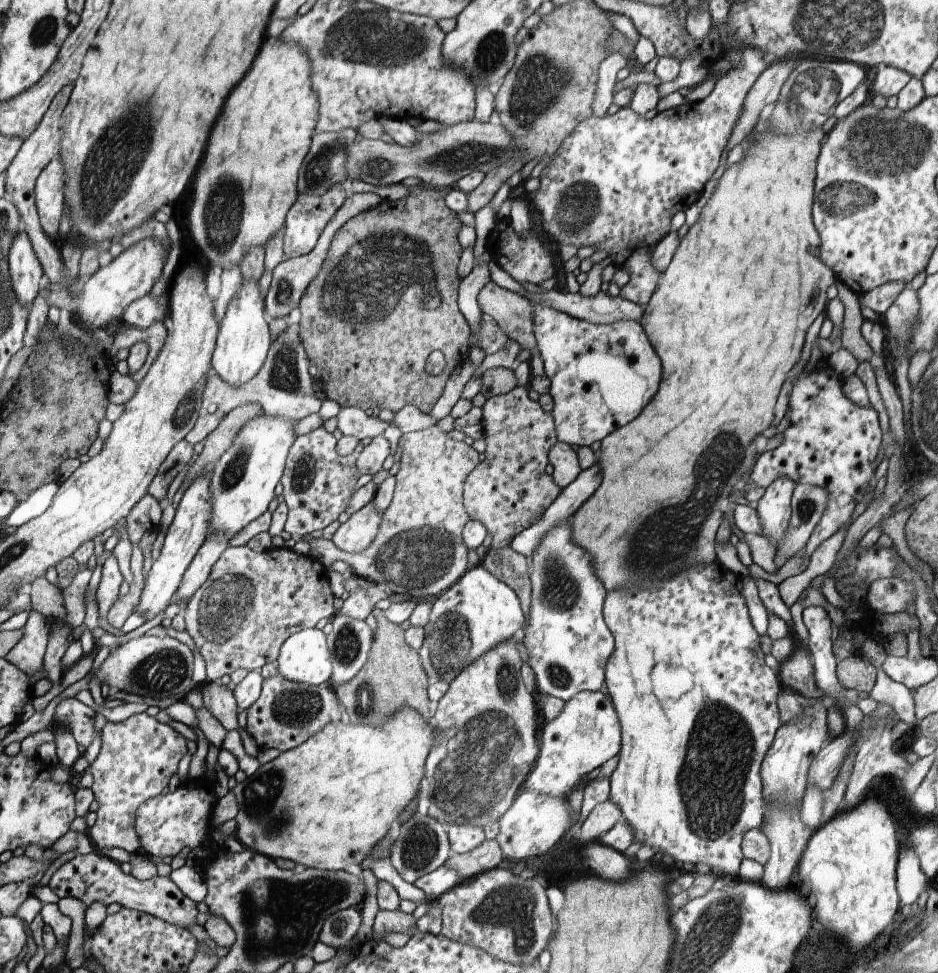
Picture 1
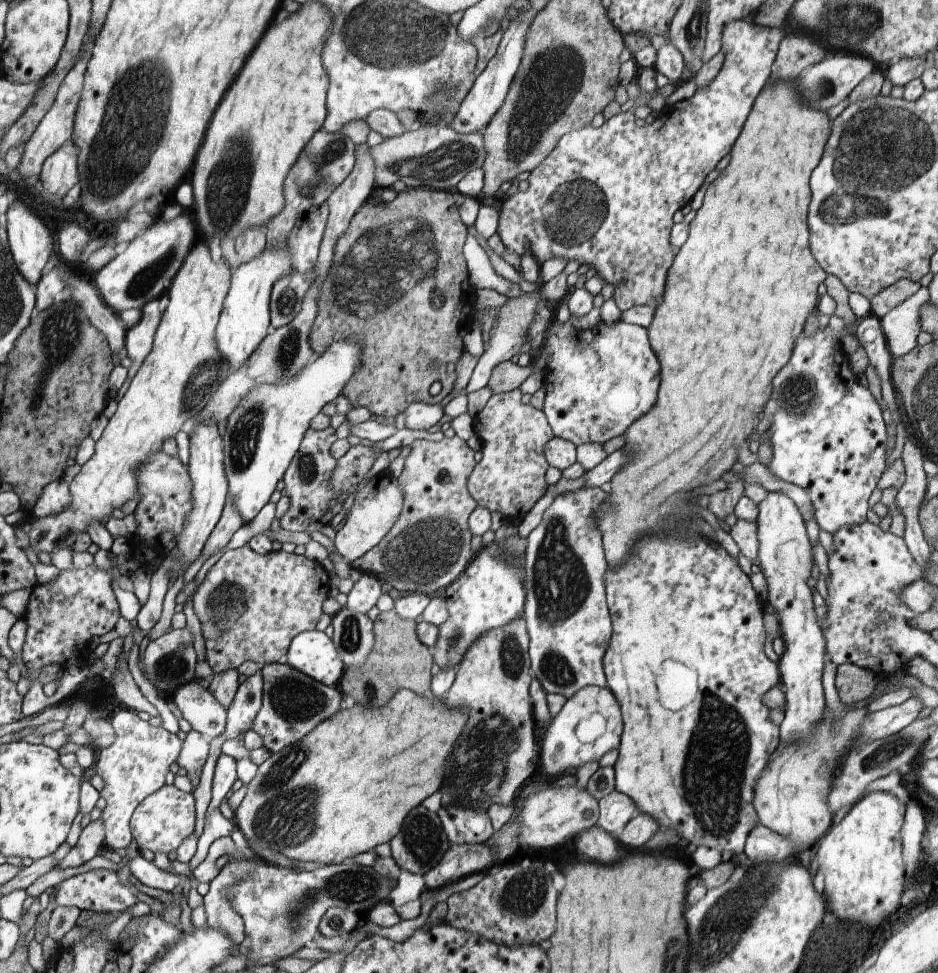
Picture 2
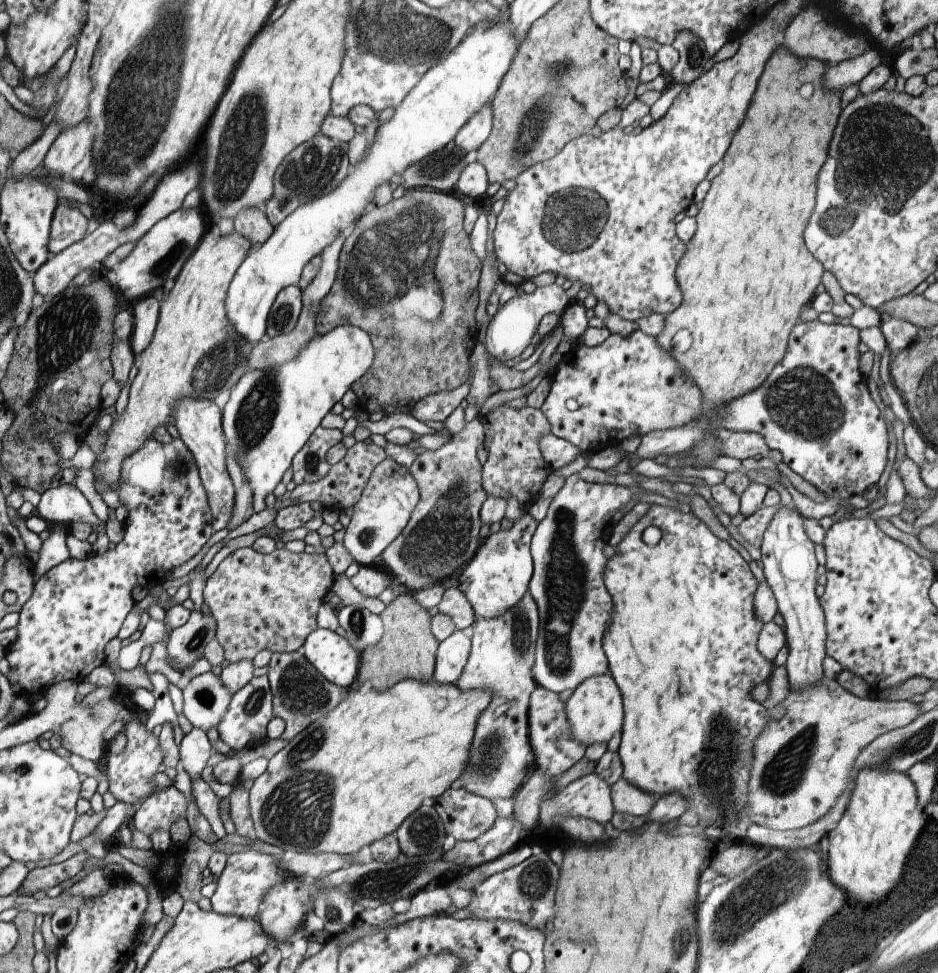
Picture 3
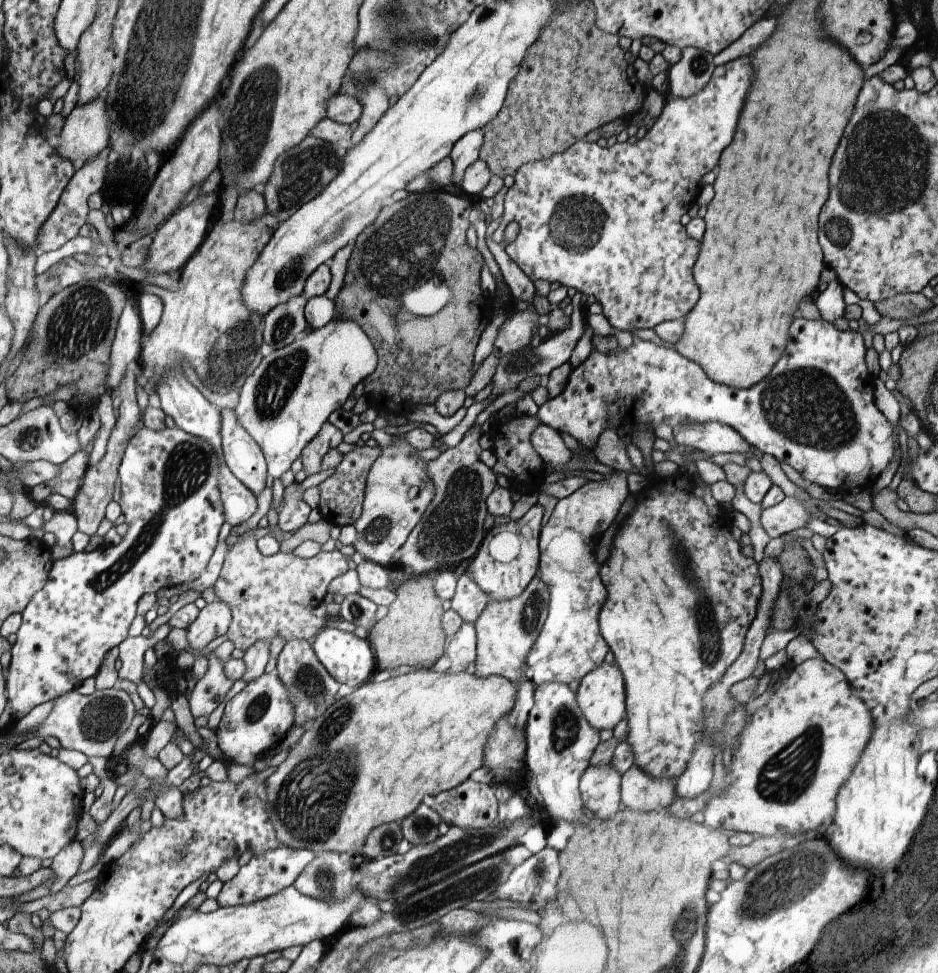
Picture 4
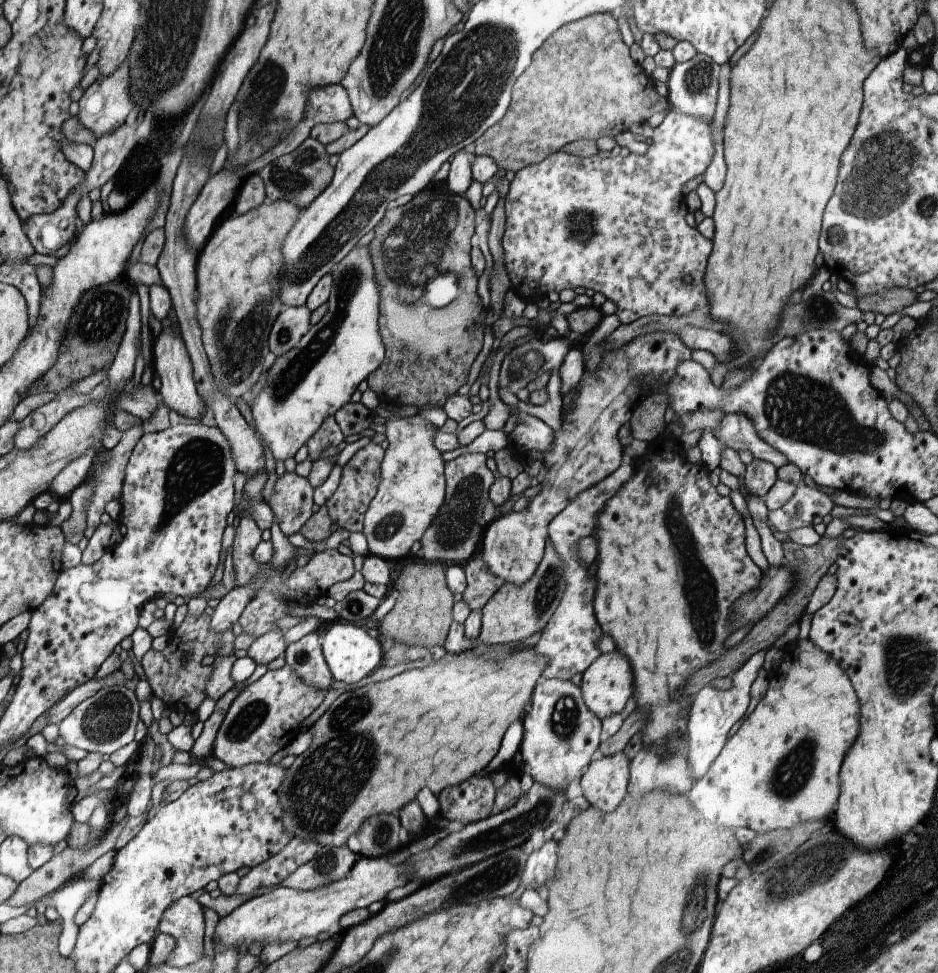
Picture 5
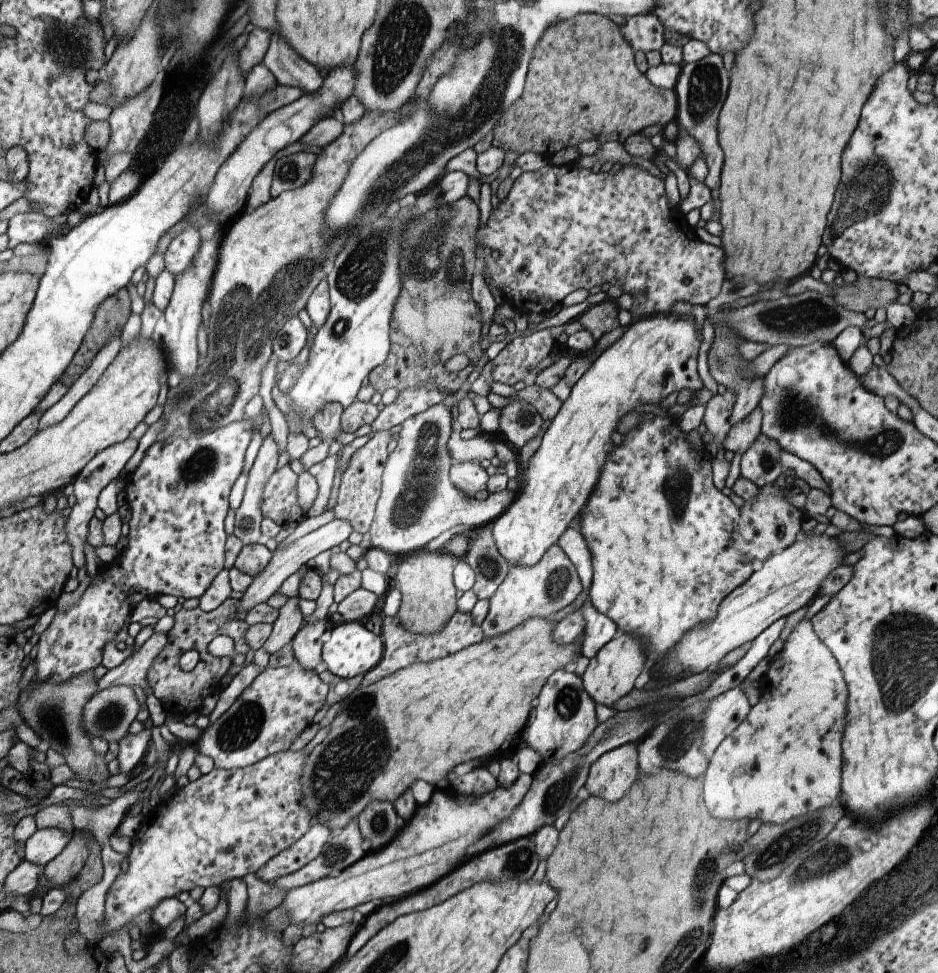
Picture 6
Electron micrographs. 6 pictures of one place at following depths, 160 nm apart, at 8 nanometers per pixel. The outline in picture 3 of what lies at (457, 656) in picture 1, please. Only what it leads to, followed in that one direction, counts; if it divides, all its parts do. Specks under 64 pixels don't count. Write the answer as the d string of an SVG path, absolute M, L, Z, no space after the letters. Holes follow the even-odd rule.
M525 511L510 530L498 530L496 534L482 540L476 555L458 573L458 588L472 606L474 623L480 618L503 616L506 610L512 610L529 593L529 583L533 574L530 544L537 524L537 521Z

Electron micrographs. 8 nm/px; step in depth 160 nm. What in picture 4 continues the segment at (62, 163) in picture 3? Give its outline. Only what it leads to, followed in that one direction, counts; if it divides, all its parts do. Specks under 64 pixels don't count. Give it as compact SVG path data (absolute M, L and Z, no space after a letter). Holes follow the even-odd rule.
M104 90L94 100L91 100L91 103L77 104L69 112L63 130L58 135L59 145L56 150L60 152L61 157L76 161L80 165L109 146L112 135L109 131L106 97L107 91Z

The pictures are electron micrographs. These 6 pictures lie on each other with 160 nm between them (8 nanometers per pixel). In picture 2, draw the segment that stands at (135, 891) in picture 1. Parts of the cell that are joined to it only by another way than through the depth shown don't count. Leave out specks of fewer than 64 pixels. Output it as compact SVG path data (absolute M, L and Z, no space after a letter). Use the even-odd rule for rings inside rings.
M106 869L78 874L54 888L58 907L76 907L94 913L120 913L138 899L119 882L115 872Z

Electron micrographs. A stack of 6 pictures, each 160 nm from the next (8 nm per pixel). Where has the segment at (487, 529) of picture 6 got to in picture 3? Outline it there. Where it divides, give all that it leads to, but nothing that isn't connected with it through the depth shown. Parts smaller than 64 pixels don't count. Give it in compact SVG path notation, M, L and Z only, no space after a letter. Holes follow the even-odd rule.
M452 586L445 590L442 600L437 605L440 614L450 616L457 629L470 631L474 624L474 612L470 602L466 600L465 595L458 586Z

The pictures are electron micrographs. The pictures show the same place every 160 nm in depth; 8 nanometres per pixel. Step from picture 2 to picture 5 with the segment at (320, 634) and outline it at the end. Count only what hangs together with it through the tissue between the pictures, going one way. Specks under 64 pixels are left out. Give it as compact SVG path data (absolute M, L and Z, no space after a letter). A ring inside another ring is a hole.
M338 619L332 628L324 634L323 655L330 665L331 674L336 680L343 680L348 684L356 684L364 676L368 676L381 666L383 648L380 638L373 638L365 627L360 624L346 623Z

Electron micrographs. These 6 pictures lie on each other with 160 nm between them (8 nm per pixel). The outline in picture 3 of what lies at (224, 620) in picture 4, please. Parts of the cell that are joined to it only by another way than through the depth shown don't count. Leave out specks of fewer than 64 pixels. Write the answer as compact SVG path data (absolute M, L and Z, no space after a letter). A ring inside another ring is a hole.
M196 610L191 612L186 624L173 629L169 634L166 645L166 657L164 660L169 666L183 674L196 663L206 648L206 642L211 642L216 635L216 620L210 614L202 614ZM176 664L176 666L174 666Z

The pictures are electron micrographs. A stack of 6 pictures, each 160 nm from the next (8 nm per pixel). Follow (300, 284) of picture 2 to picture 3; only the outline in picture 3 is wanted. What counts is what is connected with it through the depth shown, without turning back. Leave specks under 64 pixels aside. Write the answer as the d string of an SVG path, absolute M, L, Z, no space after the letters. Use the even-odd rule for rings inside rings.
M288 286L276 296L272 304L271 315L267 320L267 334L270 338L280 334L290 334L296 327L302 311L301 293L299 286Z

